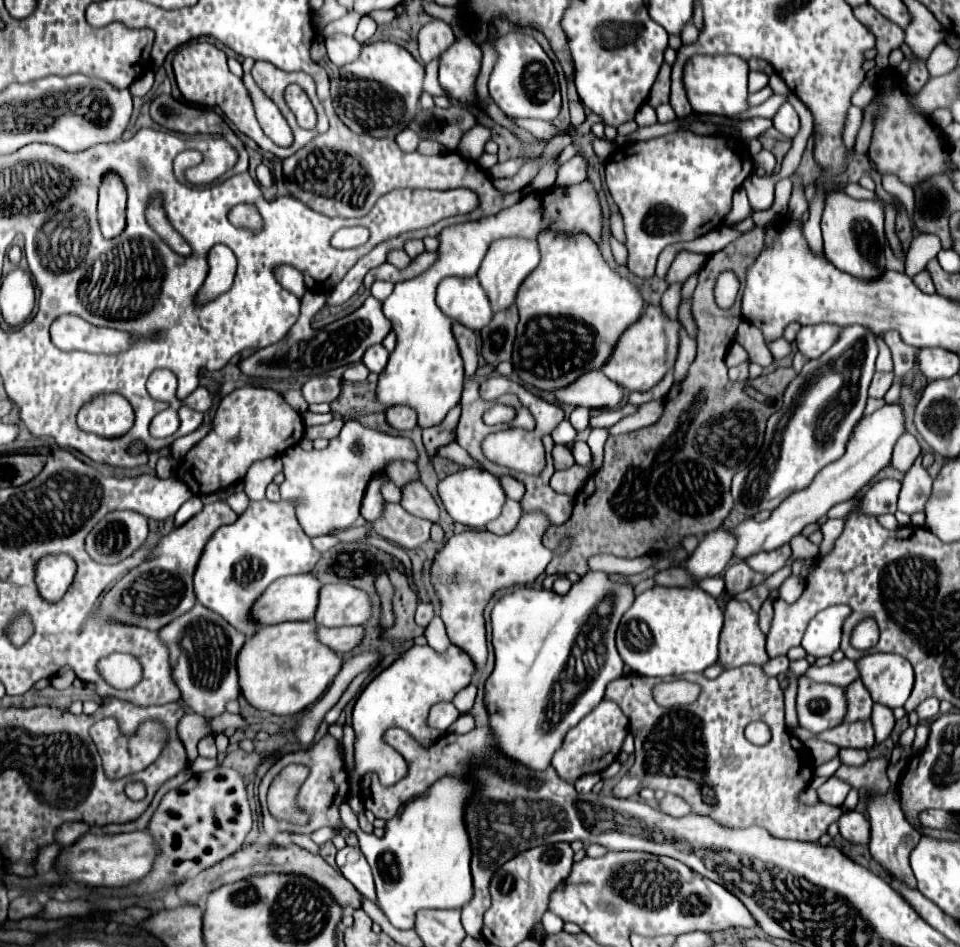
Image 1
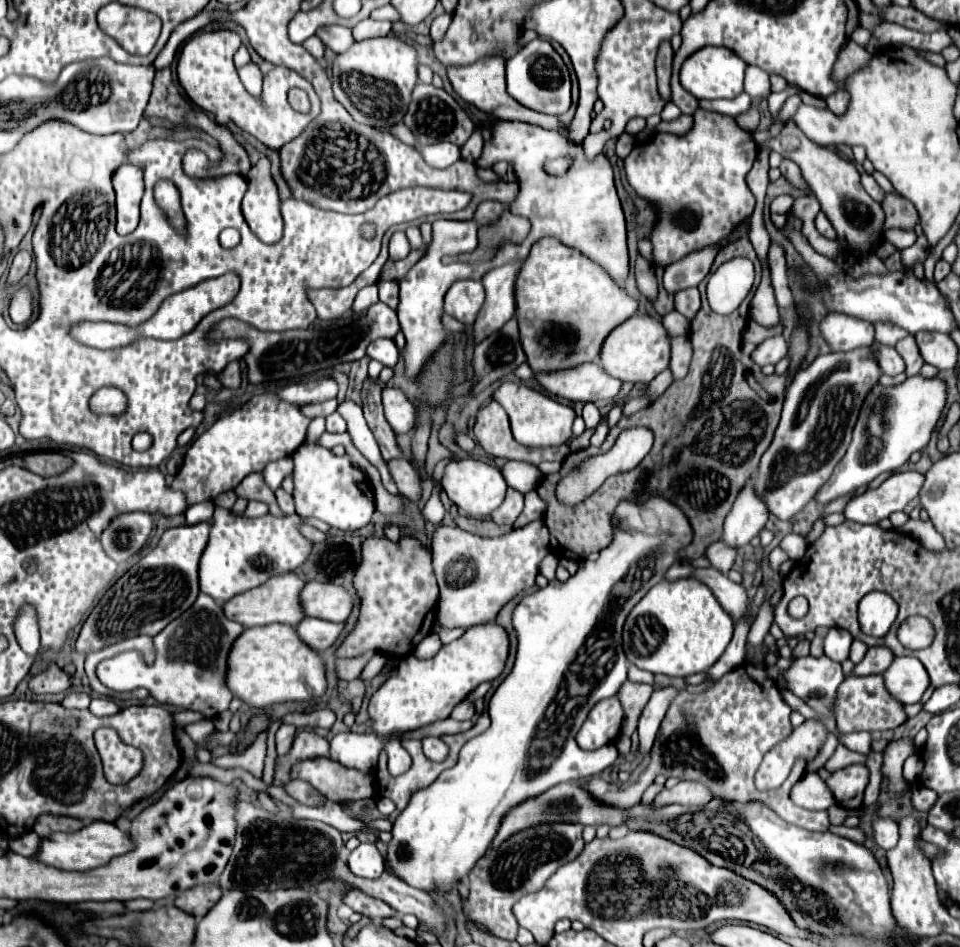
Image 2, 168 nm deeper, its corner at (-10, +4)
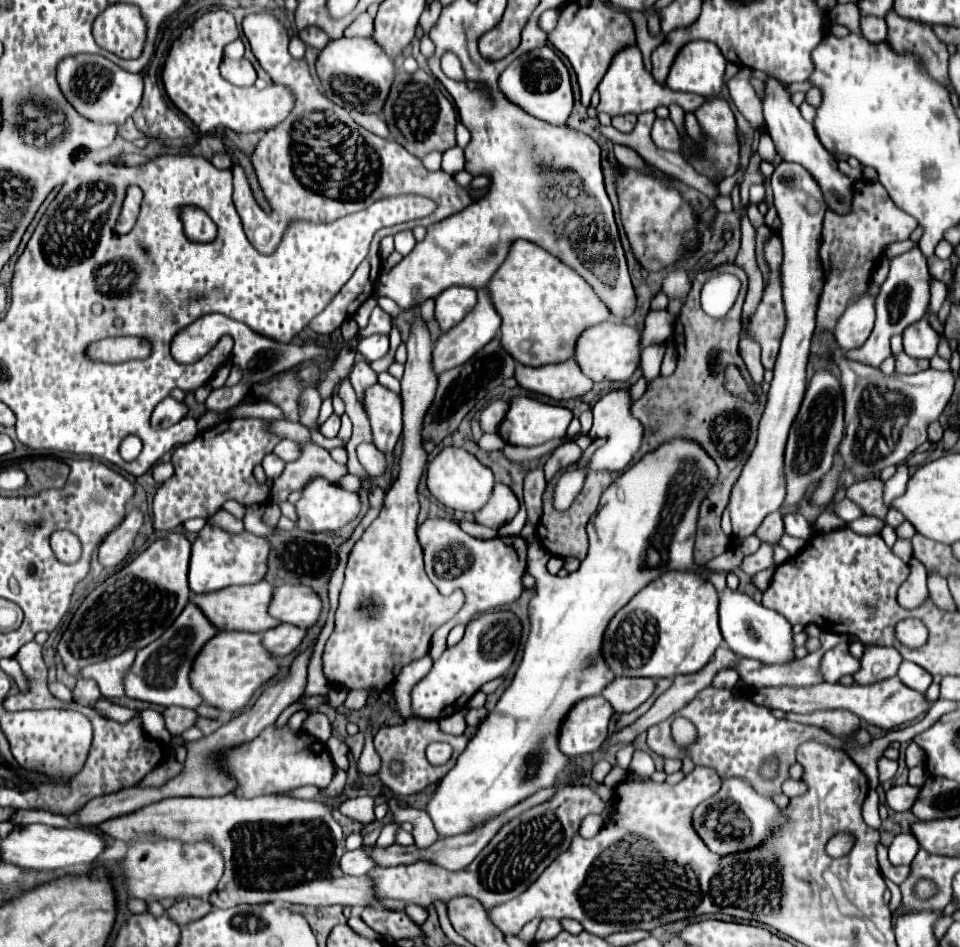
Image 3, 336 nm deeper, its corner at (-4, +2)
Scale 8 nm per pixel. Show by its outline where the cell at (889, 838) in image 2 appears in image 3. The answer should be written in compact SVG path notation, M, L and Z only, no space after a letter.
M899 834L889 846L889 860L895 866L911 864L911 858L915 858L915 850L919 850L917 838L913 834Z

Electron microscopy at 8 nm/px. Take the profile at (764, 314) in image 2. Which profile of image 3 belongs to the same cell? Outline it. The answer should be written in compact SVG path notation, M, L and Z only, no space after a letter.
M745 336L741 338L741 344L739 344L739 350L741 350L741 356L751 372L751 378L755 384L761 384L763 382L763 366L761 366L761 346L757 340L753 340L751 336Z

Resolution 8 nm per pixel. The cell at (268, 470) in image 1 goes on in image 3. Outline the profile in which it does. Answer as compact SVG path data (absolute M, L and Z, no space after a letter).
M269 454L269 456L263 460L263 470L265 470L269 482L275 480L275 478L283 472L283 468L285 468L285 462L283 462L279 456L275 456L275 454Z

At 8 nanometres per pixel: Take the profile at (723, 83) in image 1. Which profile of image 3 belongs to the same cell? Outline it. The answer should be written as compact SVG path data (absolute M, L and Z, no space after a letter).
M689 42L675 58L667 86L677 92L693 92L715 98L725 86L727 60L713 42Z

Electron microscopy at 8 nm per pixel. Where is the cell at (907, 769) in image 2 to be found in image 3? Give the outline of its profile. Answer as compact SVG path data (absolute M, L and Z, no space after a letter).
M915 766L909 770L909 784L911 786L923 786L927 780L927 772L923 766Z

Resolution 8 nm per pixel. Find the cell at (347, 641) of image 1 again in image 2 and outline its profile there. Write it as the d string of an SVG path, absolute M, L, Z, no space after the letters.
M305 618L301 620L301 624L297 624L297 634L301 636L301 640L305 640L305 644L309 644L309 648L317 652L333 646L341 630L343 630L343 624L333 624L317 618Z

